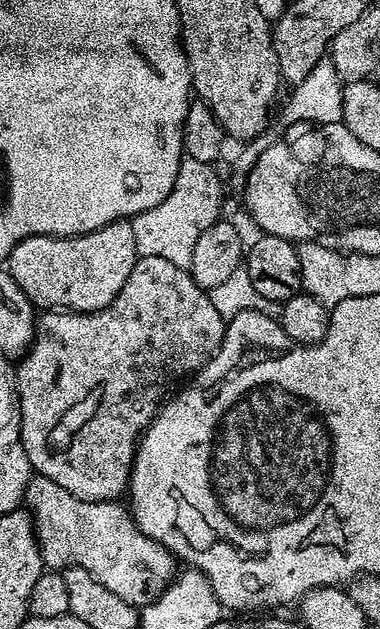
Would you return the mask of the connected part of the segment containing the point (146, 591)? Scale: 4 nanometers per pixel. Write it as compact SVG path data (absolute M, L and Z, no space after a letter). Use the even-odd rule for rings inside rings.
M32 477L27 486L25 499L26 509L29 511L34 523L35 534L39 539L39 551L43 554L43 564L48 571L62 572L70 566L85 568L109 592L113 592L129 605L142 608L155 602L165 593L167 587L177 577L177 559L175 555L165 549L157 540L145 536L141 528L131 517L130 509L126 505L114 502L90 502L73 496L73 492L65 492L61 484L48 478Z

